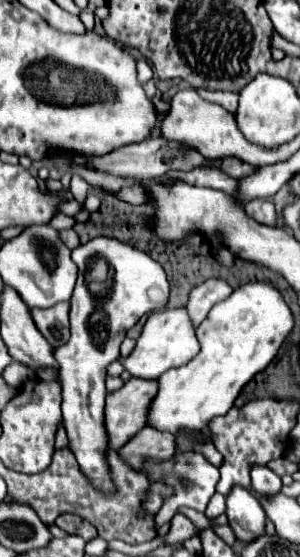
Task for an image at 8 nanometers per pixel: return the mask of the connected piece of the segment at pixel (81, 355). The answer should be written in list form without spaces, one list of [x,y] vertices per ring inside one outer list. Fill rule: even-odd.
[[[108,237],[90,239],[72,251],[72,261],[78,265],[78,281],[74,295],[70,299],[70,341],[56,347],[53,355],[60,365],[60,385],[62,385],[62,417],[68,431],[68,445],[74,451],[80,469],[90,479],[90,483],[112,493],[112,481],[106,467],[106,447],[108,435],[104,429],[104,397],[106,397],[106,367],[120,357],[120,343],[126,331],[134,327],[142,315],[164,309],[168,303],[168,279],[164,269],[146,253]],[[96,257],[108,263],[106,289],[94,293],[88,289],[86,273]]]

